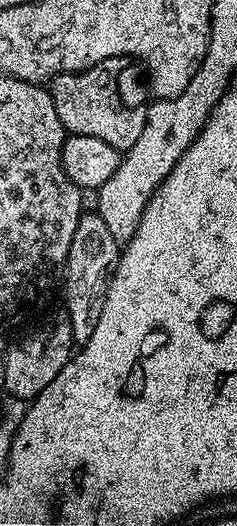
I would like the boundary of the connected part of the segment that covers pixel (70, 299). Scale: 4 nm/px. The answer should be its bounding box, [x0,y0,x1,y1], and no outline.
[62,211,121,347]

